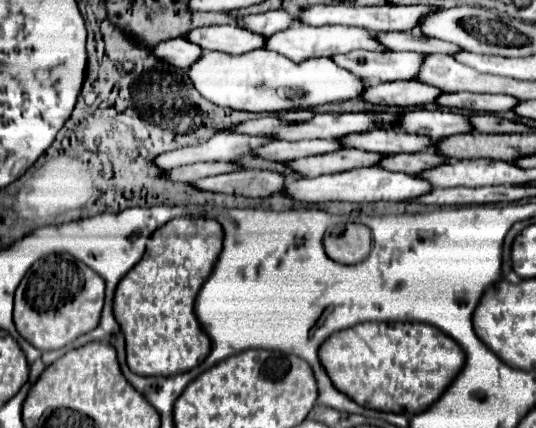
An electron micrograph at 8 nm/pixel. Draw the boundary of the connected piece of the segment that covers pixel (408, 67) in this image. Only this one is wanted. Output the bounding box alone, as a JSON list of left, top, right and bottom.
[334,52,424,84]

